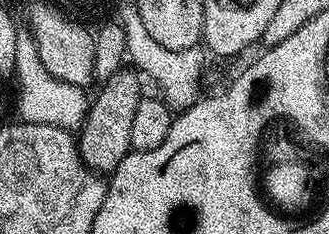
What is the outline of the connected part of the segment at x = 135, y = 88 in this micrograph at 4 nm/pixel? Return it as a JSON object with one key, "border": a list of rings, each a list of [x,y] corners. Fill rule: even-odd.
{"border":[[[138,69],[118,70],[113,72],[113,76],[109,76],[109,80],[101,83],[99,91],[90,99],[87,119],[77,131],[79,154],[90,170],[103,176],[110,175],[111,171],[117,168],[117,164],[121,164],[121,160],[125,160],[125,156],[131,153],[129,136],[133,115],[137,113],[137,104],[145,97],[142,81],[144,82],[144,79]]]}

